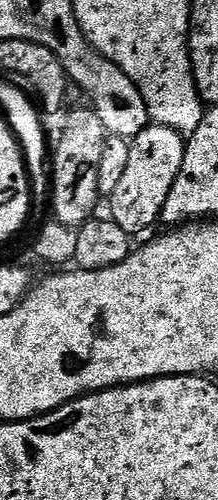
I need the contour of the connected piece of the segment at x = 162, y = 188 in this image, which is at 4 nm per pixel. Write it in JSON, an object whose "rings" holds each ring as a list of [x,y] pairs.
{"rings":[[[150,123],[149,127],[133,137],[128,145],[129,153],[125,156],[125,165],[121,168],[121,177],[113,188],[113,193],[108,193],[108,215],[123,230],[127,230],[129,237],[137,236],[137,232],[145,232],[154,223],[160,221],[163,206],[167,206],[167,194],[171,194],[171,186],[175,186],[175,178],[179,178],[179,166],[183,166],[183,154],[185,153],[186,137],[181,136],[175,130],[164,128],[158,124]]]}

